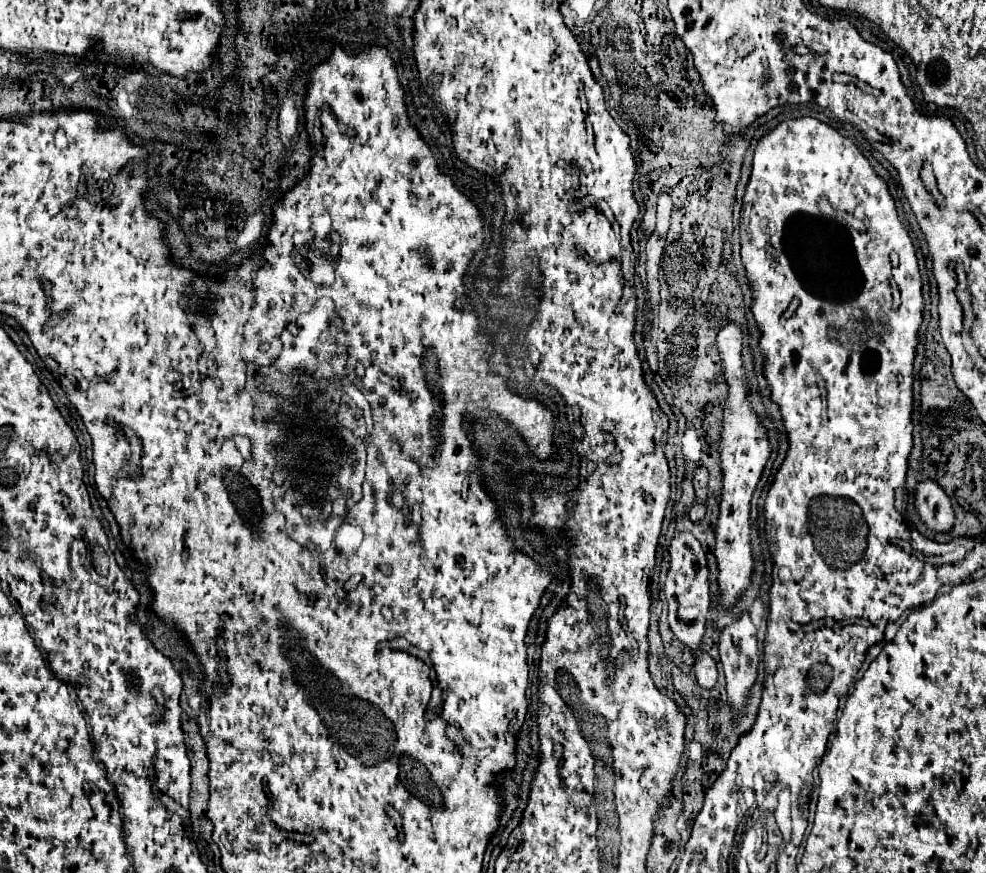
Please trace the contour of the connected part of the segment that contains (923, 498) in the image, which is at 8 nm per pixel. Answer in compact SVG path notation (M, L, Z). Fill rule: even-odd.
M934 479L918 481L914 505L918 517L924 521L924 525L934 533L946 533L954 527L954 507L944 495L944 489L934 483Z

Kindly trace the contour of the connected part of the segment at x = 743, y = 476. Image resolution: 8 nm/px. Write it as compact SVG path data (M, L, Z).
M726 323L718 333L718 351L722 361L722 371L730 385L728 403L724 405L724 425L722 425L722 441L720 441L720 461L724 471L722 485L722 501L720 501L720 517L716 525L716 561L720 567L718 585L722 593L724 607L730 607L734 599L748 587L748 579L752 573L752 553L750 553L750 499L754 487L762 475L762 469L770 455L770 445L766 439L766 431L756 419L754 411L746 403L748 381L742 371L740 361L740 329L732 323Z

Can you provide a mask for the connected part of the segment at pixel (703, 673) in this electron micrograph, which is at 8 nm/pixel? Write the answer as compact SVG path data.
M696 665L696 681L700 687L712 689L716 685L716 679L718 679L716 665Z

